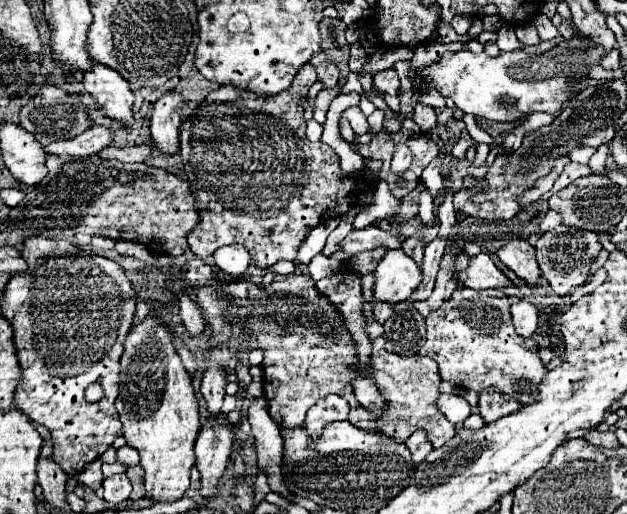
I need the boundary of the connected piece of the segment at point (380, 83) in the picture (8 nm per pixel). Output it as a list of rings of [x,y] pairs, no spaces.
[[[394,68],[382,70],[374,74],[374,88],[384,94],[384,100],[389,108],[394,112],[399,112],[400,100],[398,90],[400,90],[400,80]]]

